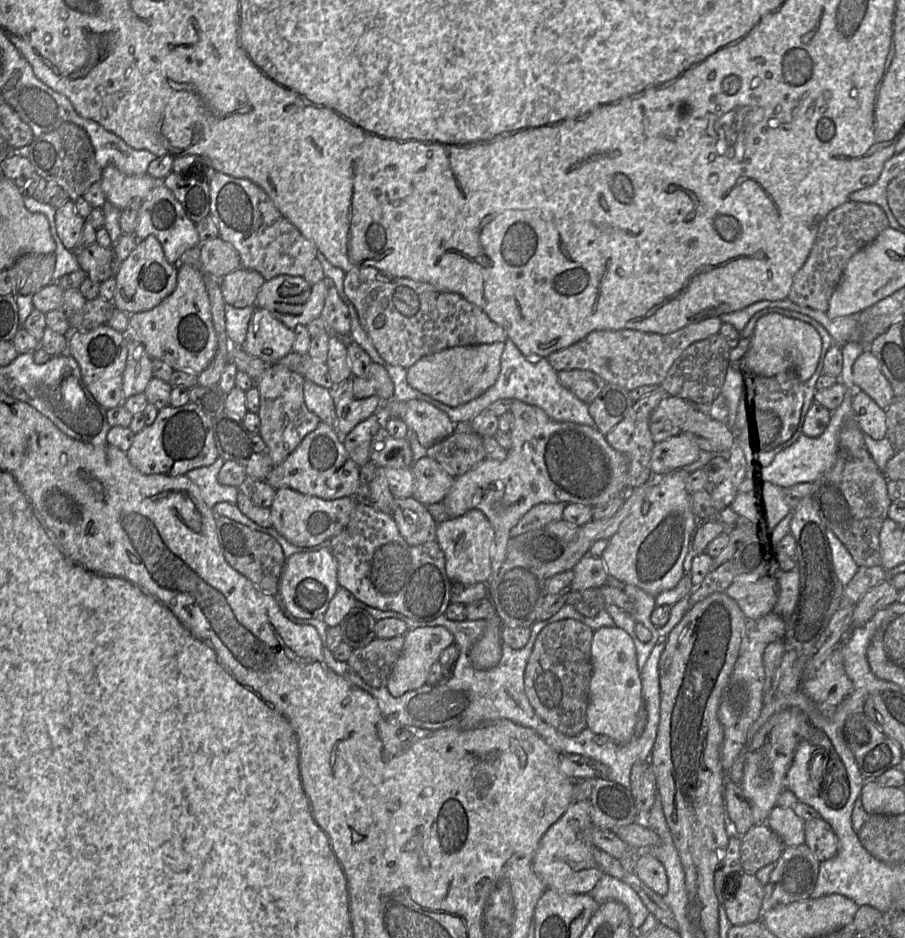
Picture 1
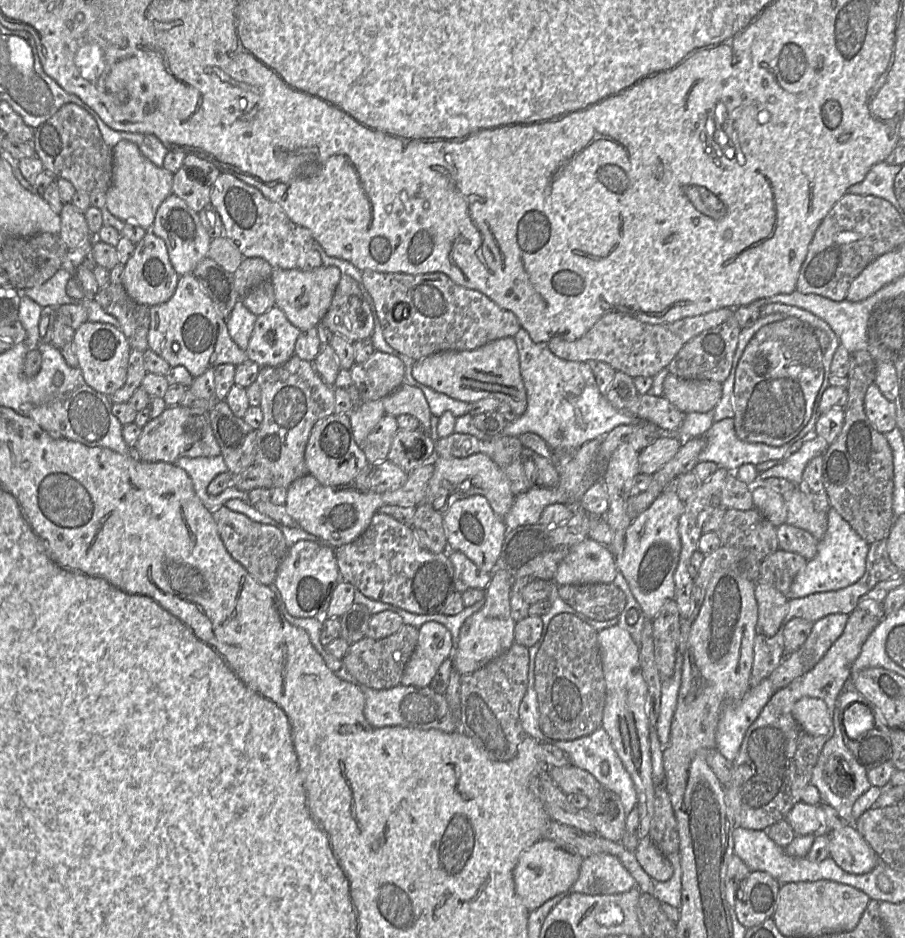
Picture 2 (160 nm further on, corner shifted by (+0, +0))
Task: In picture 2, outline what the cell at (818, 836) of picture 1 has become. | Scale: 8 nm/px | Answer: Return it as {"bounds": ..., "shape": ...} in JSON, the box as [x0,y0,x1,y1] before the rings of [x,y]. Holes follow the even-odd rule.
{"bounds":[828,825,877,874],"shape":[[[855,825],[828,830],[829,856],[843,870],[865,874],[874,869],[877,853],[870,847]]]}

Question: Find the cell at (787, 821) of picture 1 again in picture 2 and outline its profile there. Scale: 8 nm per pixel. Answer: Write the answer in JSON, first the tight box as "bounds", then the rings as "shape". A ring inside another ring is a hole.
{"bounds":[784,803,828,836],"shape":[[[796,803],[784,818],[797,836],[825,834],[828,829],[822,826],[822,813],[819,804]]]}

